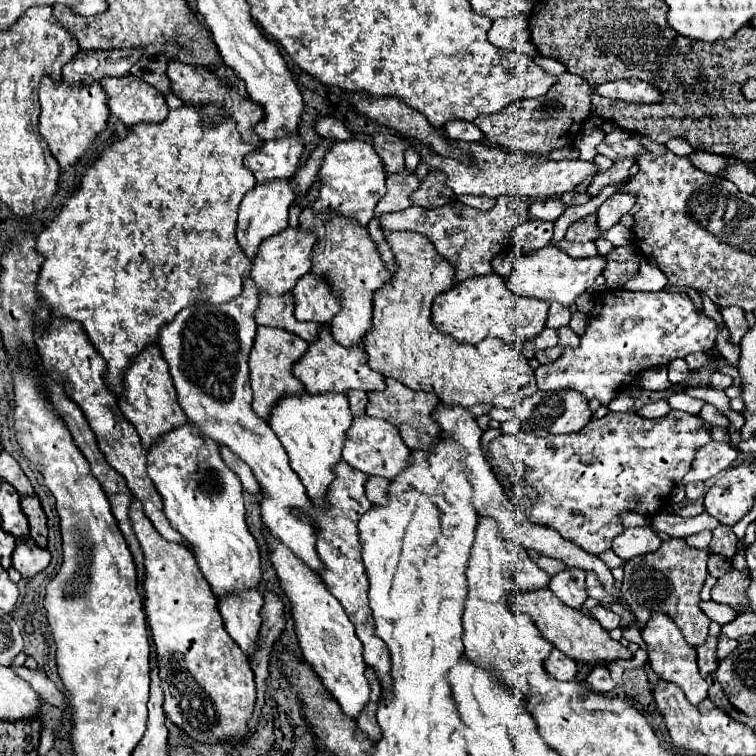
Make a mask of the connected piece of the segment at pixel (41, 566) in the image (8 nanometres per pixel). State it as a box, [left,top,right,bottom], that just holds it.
[12,537,50,579]

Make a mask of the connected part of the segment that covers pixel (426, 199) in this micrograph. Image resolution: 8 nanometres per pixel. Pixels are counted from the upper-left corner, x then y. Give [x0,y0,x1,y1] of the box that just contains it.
[410,171,452,209]

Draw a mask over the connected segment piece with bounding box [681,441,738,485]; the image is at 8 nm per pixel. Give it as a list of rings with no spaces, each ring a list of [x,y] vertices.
[[[710,441],[698,449],[698,453],[692,461],[692,469],[683,477],[681,482],[687,485],[696,481],[708,481],[714,475],[732,467],[736,457],[738,457],[738,451],[732,449],[730,445]]]

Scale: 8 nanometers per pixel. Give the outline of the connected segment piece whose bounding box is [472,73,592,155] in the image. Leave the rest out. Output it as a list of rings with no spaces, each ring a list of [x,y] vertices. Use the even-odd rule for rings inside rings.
[[[562,73],[558,75],[556,85],[544,97],[510,103],[508,107],[504,107],[504,111],[498,111],[494,115],[480,115],[472,123],[482,131],[484,139],[492,147],[548,155],[550,151],[564,145],[574,145],[590,115],[590,95],[592,87],[584,77]]]

